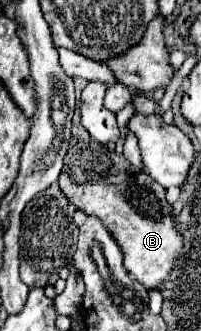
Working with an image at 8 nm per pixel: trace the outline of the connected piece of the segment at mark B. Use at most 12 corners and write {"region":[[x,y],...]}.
{"region":[[89,140],[59,188],[147,290],[181,254],[165,188]]}

